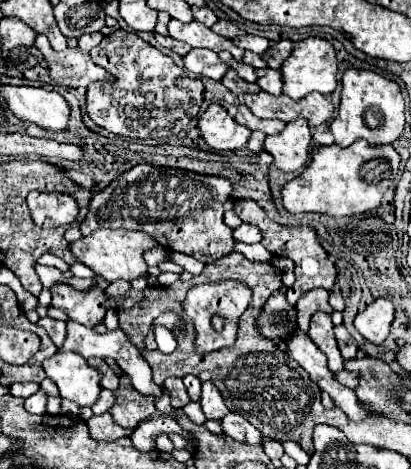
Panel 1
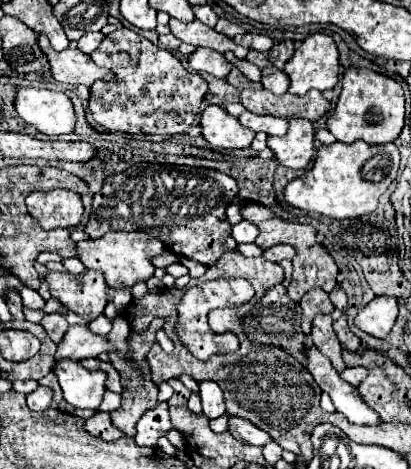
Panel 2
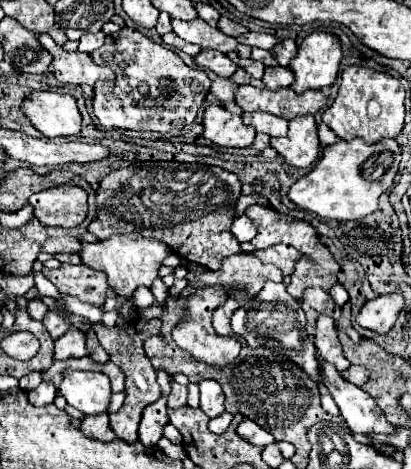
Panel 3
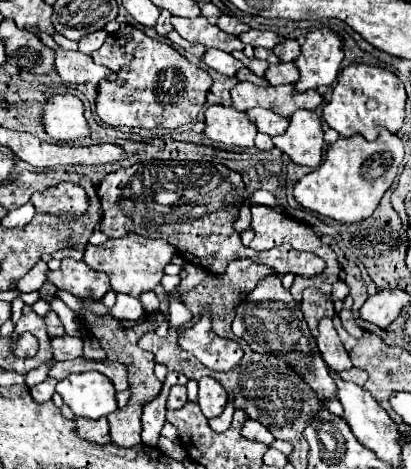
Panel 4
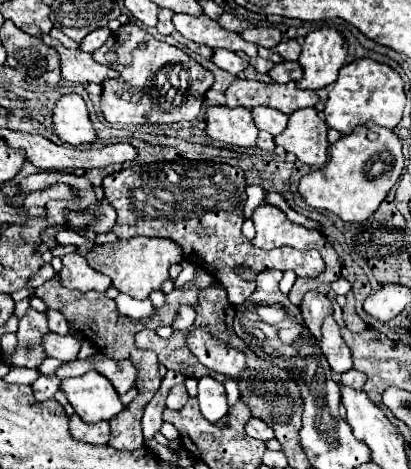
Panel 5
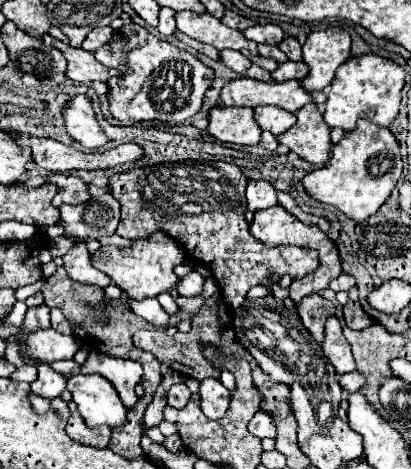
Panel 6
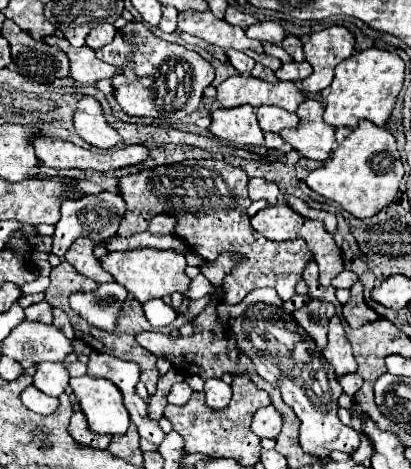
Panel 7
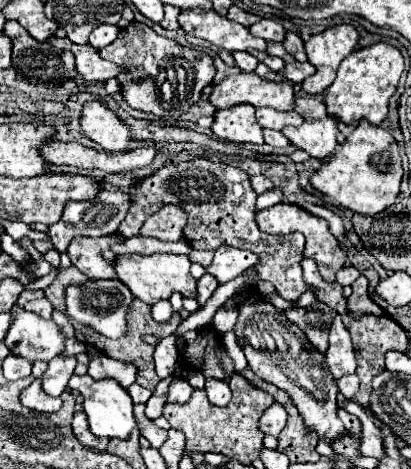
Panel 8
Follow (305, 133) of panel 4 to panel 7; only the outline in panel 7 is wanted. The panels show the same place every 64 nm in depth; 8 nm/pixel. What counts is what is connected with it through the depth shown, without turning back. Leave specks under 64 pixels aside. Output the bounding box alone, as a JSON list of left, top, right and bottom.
[280,98,336,160]

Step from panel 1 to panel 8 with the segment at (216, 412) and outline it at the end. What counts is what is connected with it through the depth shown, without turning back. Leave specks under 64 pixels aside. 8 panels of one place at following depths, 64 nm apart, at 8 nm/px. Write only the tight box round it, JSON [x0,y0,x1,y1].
[204,378,232,406]

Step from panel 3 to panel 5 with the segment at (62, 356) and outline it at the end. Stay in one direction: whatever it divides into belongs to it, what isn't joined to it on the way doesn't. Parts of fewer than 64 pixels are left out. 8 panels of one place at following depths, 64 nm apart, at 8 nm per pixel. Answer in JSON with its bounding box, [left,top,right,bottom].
[42,332,80,362]

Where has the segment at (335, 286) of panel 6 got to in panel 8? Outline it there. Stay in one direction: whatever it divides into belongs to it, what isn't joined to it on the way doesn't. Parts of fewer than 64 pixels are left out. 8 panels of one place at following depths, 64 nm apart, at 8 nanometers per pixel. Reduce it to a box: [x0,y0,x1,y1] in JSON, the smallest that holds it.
[336,266,360,286]

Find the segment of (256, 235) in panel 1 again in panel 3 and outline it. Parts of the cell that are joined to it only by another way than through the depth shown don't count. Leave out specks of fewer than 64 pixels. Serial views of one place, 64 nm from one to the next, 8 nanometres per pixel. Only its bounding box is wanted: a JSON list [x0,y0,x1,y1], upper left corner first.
[232,214,256,242]

